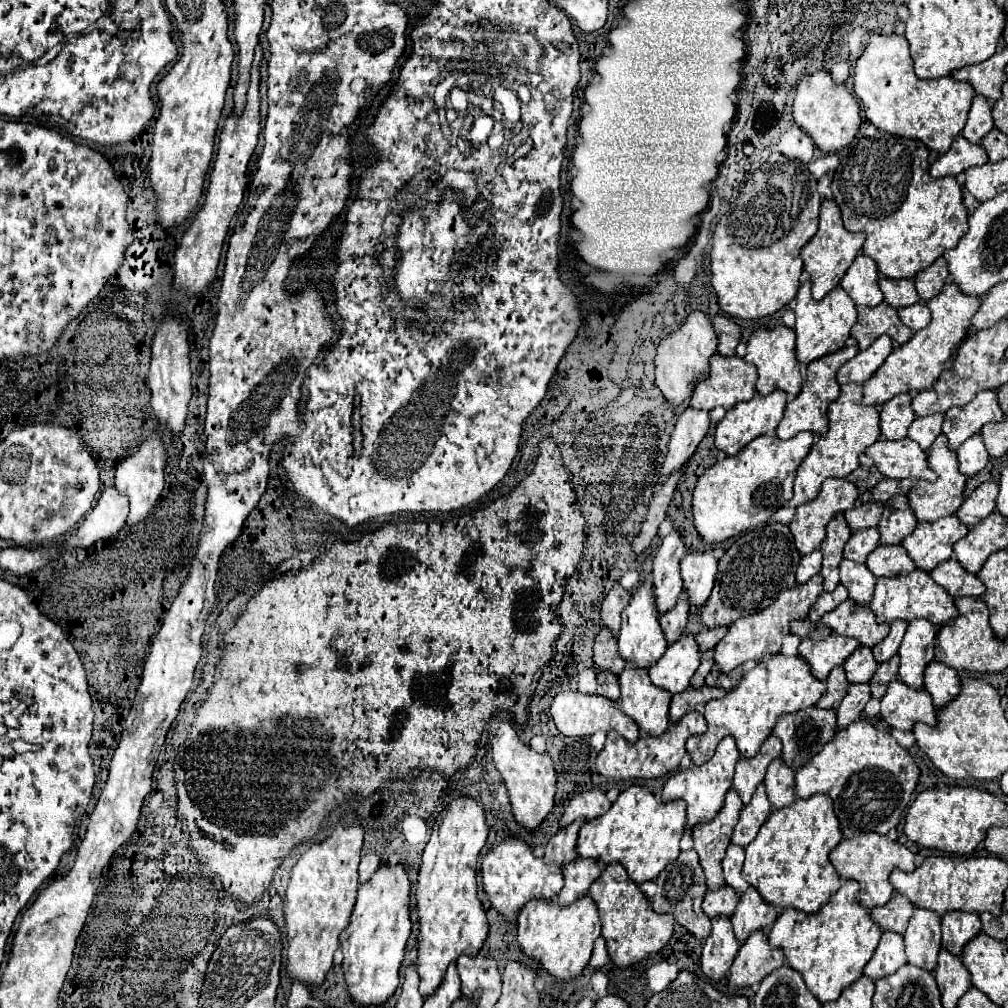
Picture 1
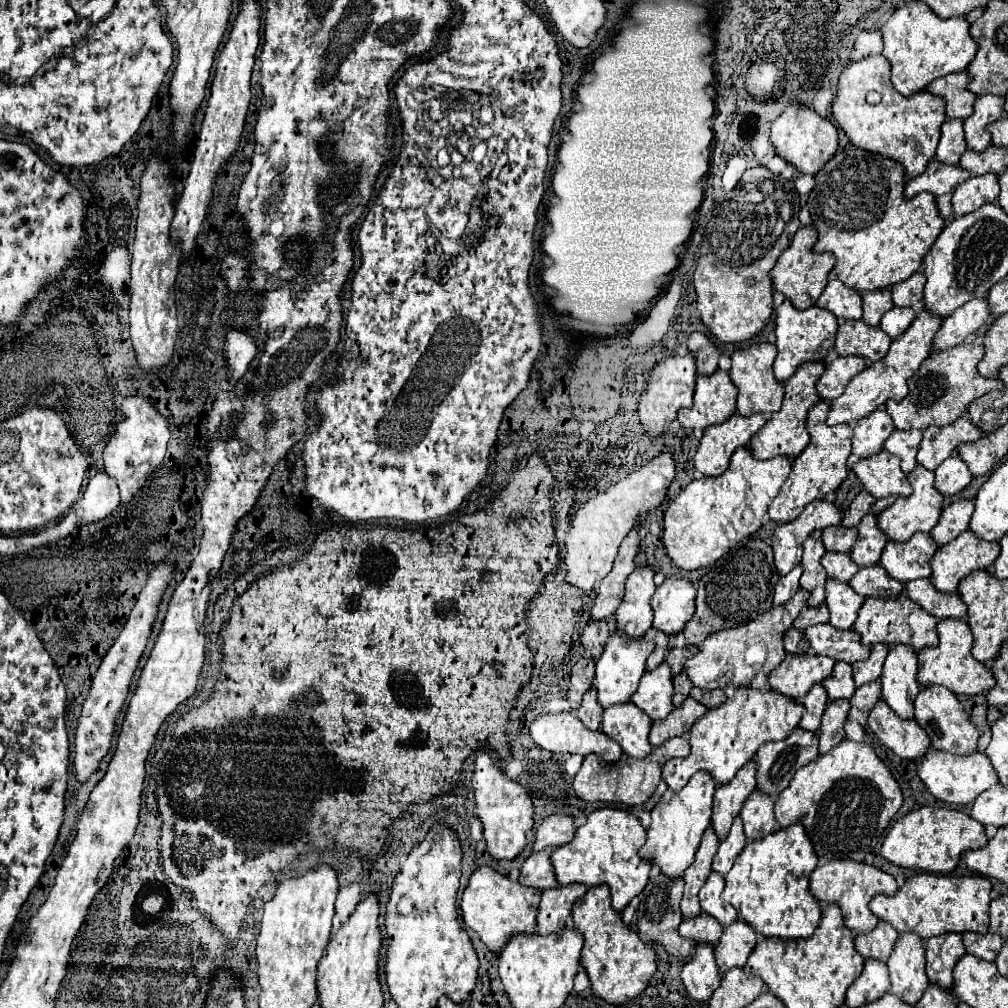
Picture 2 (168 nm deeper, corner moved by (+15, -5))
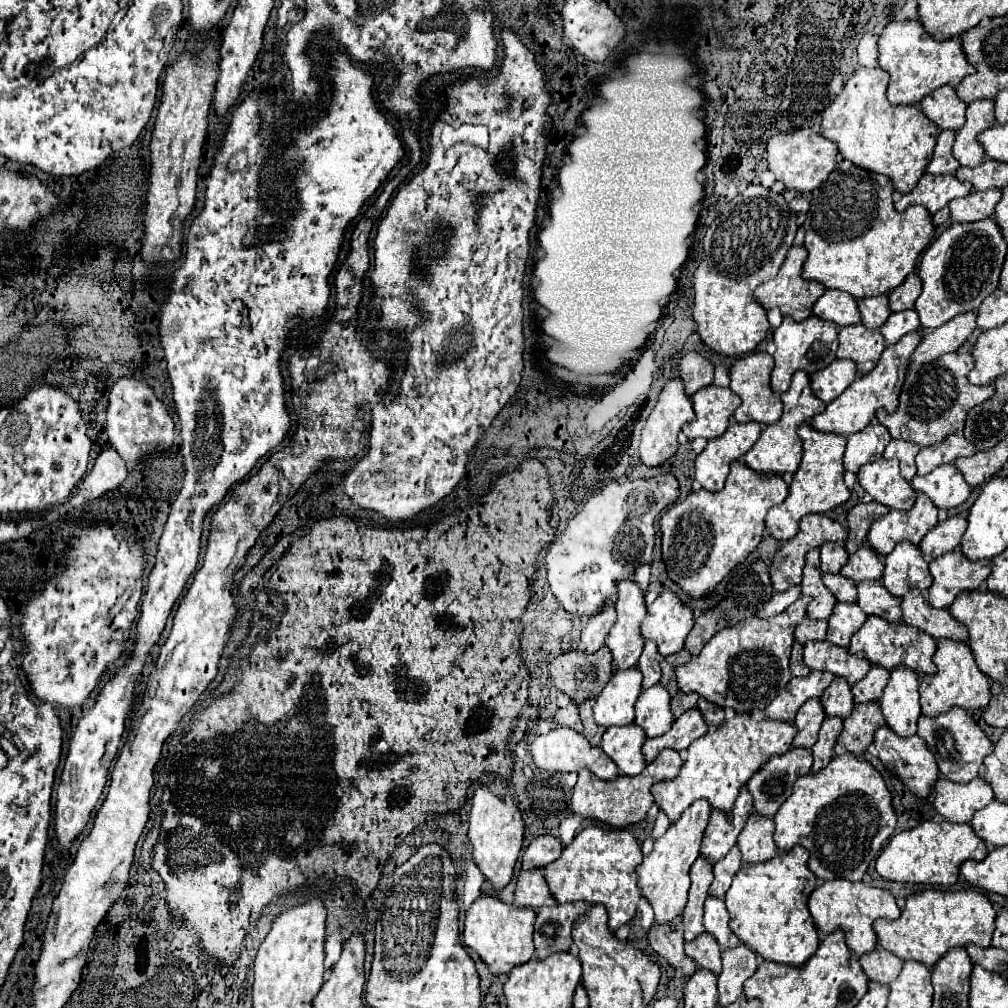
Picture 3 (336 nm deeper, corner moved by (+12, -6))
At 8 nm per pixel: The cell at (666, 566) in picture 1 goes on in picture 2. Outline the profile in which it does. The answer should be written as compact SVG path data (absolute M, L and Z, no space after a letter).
M650 566L642 570L634 570L626 578L626 594L614 618L616 618L616 630L624 632L628 638L634 640L642 638L646 630L652 626L650 598L656 590L652 578L654 578L654 570Z

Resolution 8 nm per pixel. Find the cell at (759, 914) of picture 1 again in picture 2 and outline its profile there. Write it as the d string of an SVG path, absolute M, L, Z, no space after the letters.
M742 920L724 928L720 942L714 946L714 956L716 956L720 974L728 972L730 968L744 966L752 948L756 946L756 940L758 940L758 934L752 930L750 924Z

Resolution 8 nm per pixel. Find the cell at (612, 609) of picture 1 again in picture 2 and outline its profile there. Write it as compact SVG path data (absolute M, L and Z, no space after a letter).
M604 620L590 622L584 628L584 632L580 636L580 642L590 652L590 657L594 660L599 659L602 655L604 644L608 640L608 632L610 632L610 628L608 628L608 622L604 622Z

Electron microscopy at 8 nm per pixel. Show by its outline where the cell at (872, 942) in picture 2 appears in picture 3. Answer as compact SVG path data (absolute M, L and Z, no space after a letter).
M881 947L861 955L859 963L871 981L879 981L883 985L889 985L899 975L899 969L903 965L895 953L889 953L887 949Z

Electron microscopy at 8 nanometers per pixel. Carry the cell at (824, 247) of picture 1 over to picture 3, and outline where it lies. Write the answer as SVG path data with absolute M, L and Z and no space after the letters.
M793 245L787 253L787 259L783 263L783 267L779 269L777 277L761 283L757 289L755 289L755 297L757 301L769 311L773 307L779 307L783 315L789 315L793 317L795 321L803 321L811 315L811 309L815 305L815 301L823 295L825 287L819 283L819 281L807 281L803 279L801 271L803 271L803 263L805 263L805 257L807 257L807 249L803 245Z

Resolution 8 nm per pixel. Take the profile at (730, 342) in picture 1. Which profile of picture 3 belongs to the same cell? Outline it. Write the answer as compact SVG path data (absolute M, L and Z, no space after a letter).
M687 353L681 361L679 361L679 375L685 381L685 391L687 395L693 395L695 391L699 391L701 387L707 387L713 383L713 363L709 359L705 359L701 353Z

